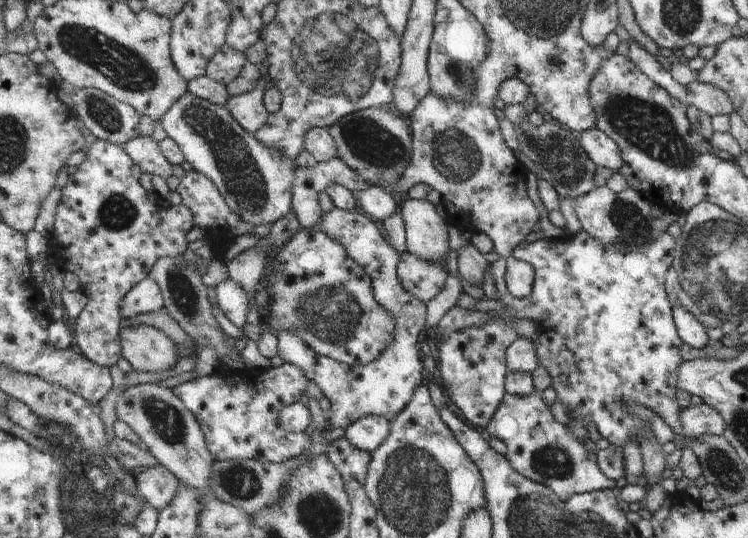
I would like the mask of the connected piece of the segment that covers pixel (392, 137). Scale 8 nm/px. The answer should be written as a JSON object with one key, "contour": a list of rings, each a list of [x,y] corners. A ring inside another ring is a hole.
{"contour":[[[371,107],[357,111],[333,123],[328,131],[338,146],[338,156],[353,170],[377,186],[387,188],[391,194],[400,194],[398,178],[412,161],[412,132],[408,118],[393,114],[386,107]]]}

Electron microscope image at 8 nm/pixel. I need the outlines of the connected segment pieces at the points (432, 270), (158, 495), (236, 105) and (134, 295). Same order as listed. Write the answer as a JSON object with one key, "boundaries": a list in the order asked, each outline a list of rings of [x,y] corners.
{"boundaries":[[[[409,252],[401,257],[398,271],[404,287],[424,303],[433,300],[443,290],[449,276],[445,265]]],[[[159,463],[142,467],[135,476],[135,482],[148,504],[157,510],[163,510],[176,497],[180,480],[172,470]]],[[[260,77],[255,90],[244,95],[232,95],[226,106],[237,122],[240,122],[246,131],[254,135],[268,123],[270,117],[270,112],[264,103],[265,91]]],[[[147,277],[125,295],[121,303],[121,314],[125,318],[133,318],[139,314],[157,312],[163,307],[164,298],[159,284],[155,279]]]]}

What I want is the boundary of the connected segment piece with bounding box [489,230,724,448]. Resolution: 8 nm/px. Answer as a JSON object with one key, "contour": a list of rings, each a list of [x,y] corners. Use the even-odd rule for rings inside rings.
{"contour":[[[585,231],[558,239],[541,238],[531,243],[521,241],[512,250],[511,257],[531,265],[534,272],[532,289],[527,299],[511,296],[506,289],[504,259],[489,264],[489,270],[498,300],[511,313],[524,314],[527,320],[535,320],[541,312],[551,316],[551,326],[537,326],[537,339],[532,341],[536,363],[550,376],[550,386],[556,394],[557,403],[568,408],[569,420],[564,424],[571,437],[583,442],[588,438],[587,424],[593,424],[601,438],[611,446],[623,447],[627,442],[640,444],[644,441],[642,431],[649,429],[649,421],[641,421],[627,413],[627,404],[633,402],[651,410],[679,436],[694,439],[701,435],[721,435],[723,421],[717,411],[705,403],[681,408],[675,401],[676,372],[682,358],[679,354],[681,339],[677,336],[671,304],[664,290],[664,276],[672,264],[675,242],[667,232],[659,233],[650,244],[627,245],[609,243],[602,245]]]}

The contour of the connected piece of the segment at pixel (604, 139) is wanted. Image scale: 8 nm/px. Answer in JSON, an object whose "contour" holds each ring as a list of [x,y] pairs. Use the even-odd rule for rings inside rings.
{"contour":[[[590,128],[578,135],[578,141],[585,154],[595,166],[619,171],[621,156],[618,146],[598,128]]]}

